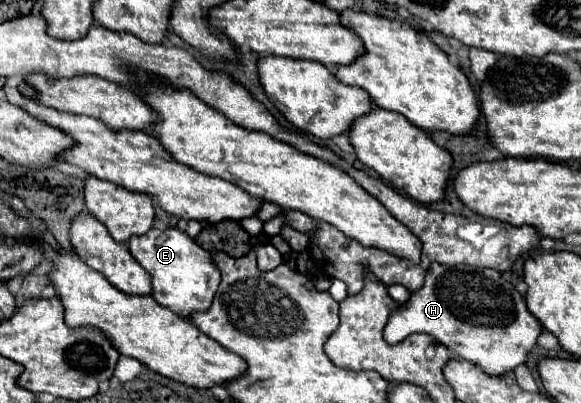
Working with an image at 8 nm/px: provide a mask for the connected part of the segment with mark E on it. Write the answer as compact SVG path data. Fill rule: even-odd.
M152 227L146 235L132 235L130 241L132 257L150 273L152 277L152 297L178 313L180 317L188 317L192 311L206 311L212 305L214 293L220 283L220 271L210 259L210 253L204 251L194 239L172 227L172 229L156 229Z

